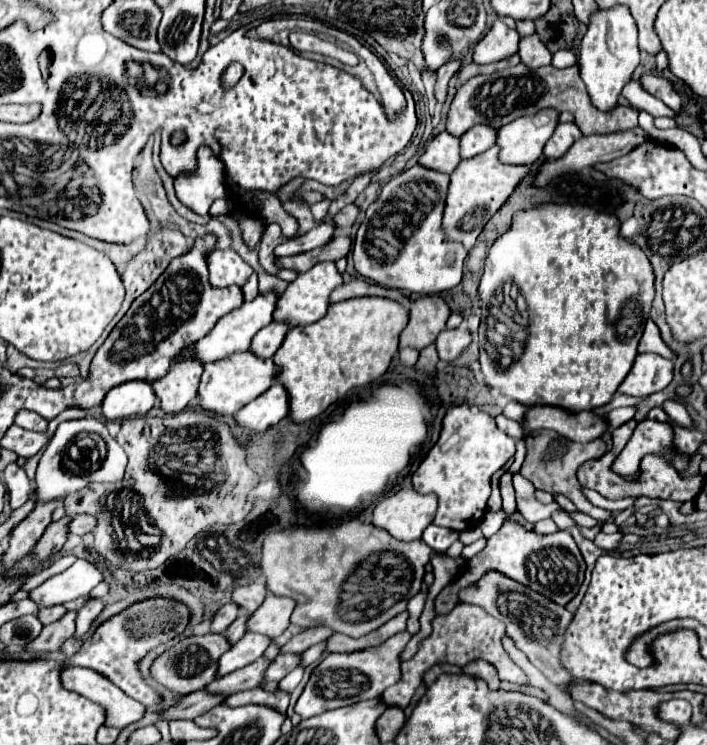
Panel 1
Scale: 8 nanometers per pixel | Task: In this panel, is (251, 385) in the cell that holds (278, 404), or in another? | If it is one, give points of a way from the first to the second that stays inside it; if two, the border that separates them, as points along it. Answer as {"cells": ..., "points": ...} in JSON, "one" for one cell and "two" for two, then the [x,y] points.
{"cells":"two","points":[[235,415],[240,408],[243,408],[252,400],[258,398],[260,394],[266,392],[275,381]]}

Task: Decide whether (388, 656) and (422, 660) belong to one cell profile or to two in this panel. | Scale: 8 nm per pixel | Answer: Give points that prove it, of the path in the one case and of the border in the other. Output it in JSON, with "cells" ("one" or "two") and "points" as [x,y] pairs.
{"cells":"two","points":[[381,699],[384,690],[386,690],[386,688],[389,688],[390,686],[393,686],[401,678],[401,663]]}

